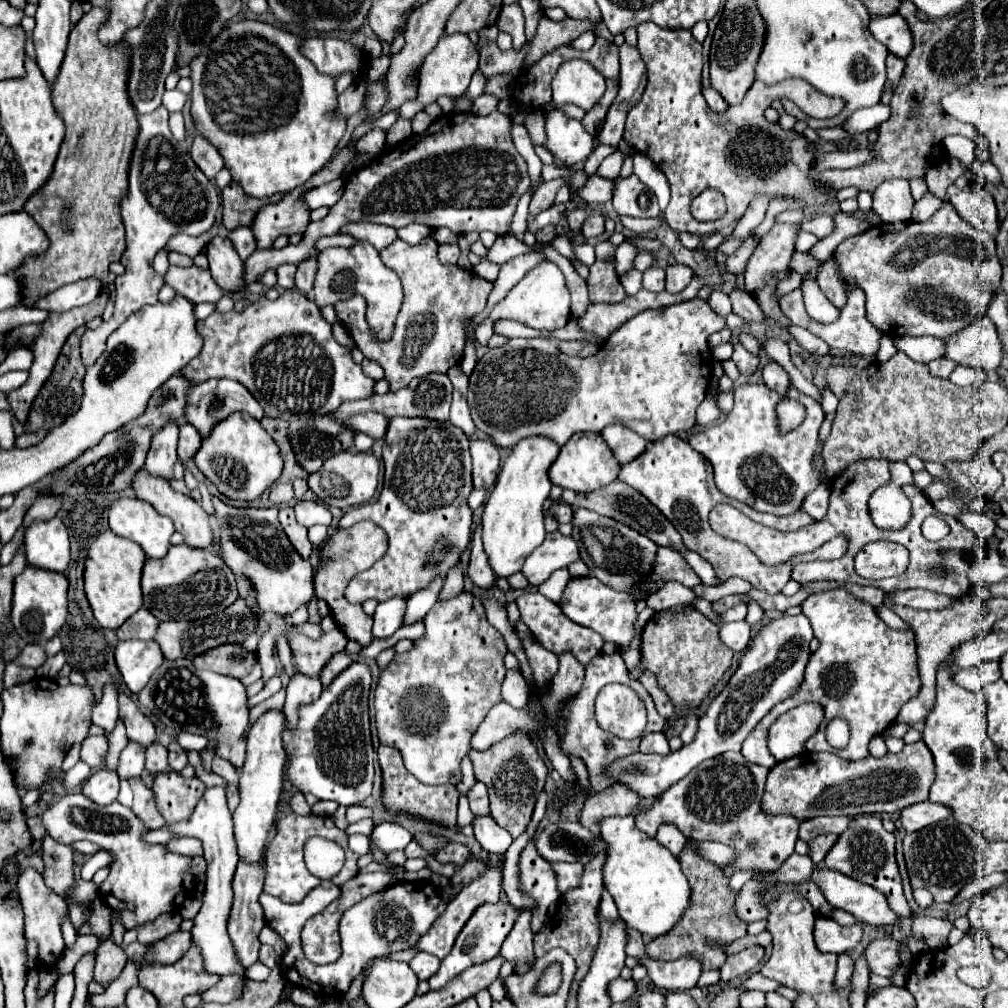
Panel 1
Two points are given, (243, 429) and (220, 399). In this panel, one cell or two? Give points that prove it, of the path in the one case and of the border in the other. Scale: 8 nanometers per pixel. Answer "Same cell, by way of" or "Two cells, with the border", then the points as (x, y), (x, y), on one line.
Two cells, with the border (202, 438), (209, 436), (210, 430), (217, 423), (220, 423), (221, 419), (226, 419), (232, 412), (241, 412), (248, 417), (254, 417), (260, 421)

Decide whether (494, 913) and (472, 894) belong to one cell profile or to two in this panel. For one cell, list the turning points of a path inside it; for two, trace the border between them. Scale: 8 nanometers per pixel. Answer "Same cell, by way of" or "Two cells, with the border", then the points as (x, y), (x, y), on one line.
Two cells, with the border (441, 961), (452, 951), (458, 934), (465, 927), (470, 916), (473, 916), (473, 913), (482, 904), (498, 903), (499, 901)

